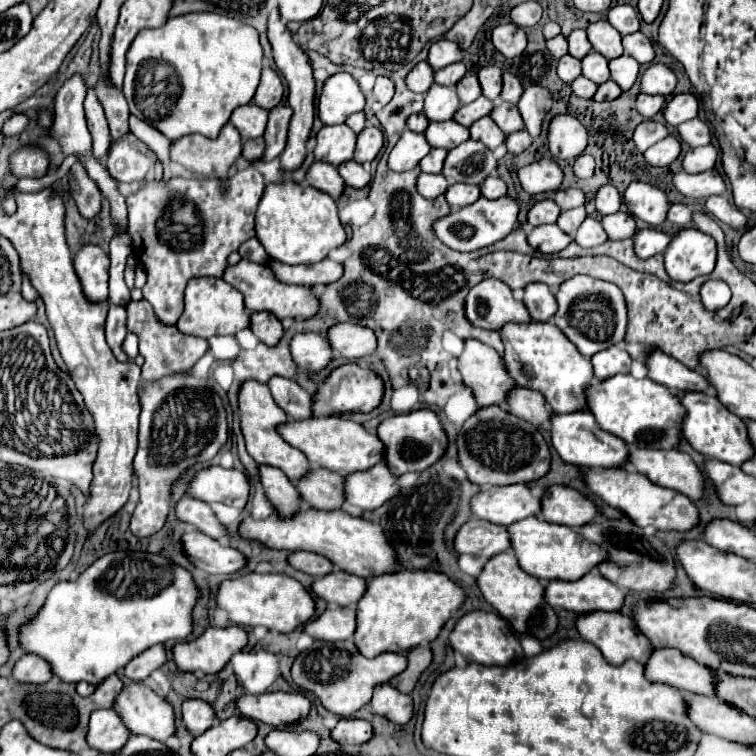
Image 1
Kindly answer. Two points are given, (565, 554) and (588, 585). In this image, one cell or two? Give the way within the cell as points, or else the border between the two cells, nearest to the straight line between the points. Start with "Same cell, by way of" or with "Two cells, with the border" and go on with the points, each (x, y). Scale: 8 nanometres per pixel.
Two cells, with the border (545, 582), (554, 579), (568, 581), (580, 580), (585, 574), (587, 574), (587, 572), (596, 571)

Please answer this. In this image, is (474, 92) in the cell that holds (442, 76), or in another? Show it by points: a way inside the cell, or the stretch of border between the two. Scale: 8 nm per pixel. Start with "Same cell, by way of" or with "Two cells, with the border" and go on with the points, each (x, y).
Two cells, with the border (455, 87), (457, 85), (457, 82), (459, 82), (459, 80), (461, 80), (461, 78), (463, 78), (463, 76), (465, 76), (466, 73), (468, 73)

